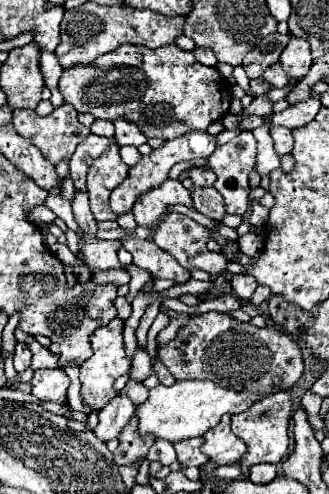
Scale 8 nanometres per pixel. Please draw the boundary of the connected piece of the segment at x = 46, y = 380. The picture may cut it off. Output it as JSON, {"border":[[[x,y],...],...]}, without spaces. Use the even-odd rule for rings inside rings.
{"border":[[[37,369],[31,379],[31,393],[41,401],[55,401],[67,409],[67,417],[71,415],[67,403],[67,389],[71,385],[67,373],[63,369]]]}

